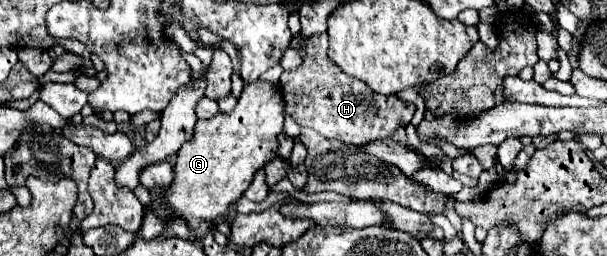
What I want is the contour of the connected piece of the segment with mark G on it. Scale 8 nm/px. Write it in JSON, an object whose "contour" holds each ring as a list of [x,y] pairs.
{"contour":[[[256,80],[252,84],[244,84],[244,90],[238,98],[238,104],[232,112],[198,120],[194,126],[194,136],[182,144],[178,150],[178,158],[174,164],[174,184],[166,192],[166,204],[172,210],[174,216],[182,216],[194,236],[204,236],[208,226],[228,212],[228,208],[244,194],[244,190],[252,184],[254,174],[264,168],[270,160],[274,160],[278,154],[278,134],[284,128],[284,88],[280,82],[266,82]]]}

